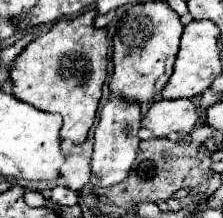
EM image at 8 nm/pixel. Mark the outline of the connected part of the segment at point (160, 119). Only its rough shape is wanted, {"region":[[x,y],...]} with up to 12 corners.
{"region":[[190,99],[154,101],[142,127],[154,137],[190,133],[200,119]]}

